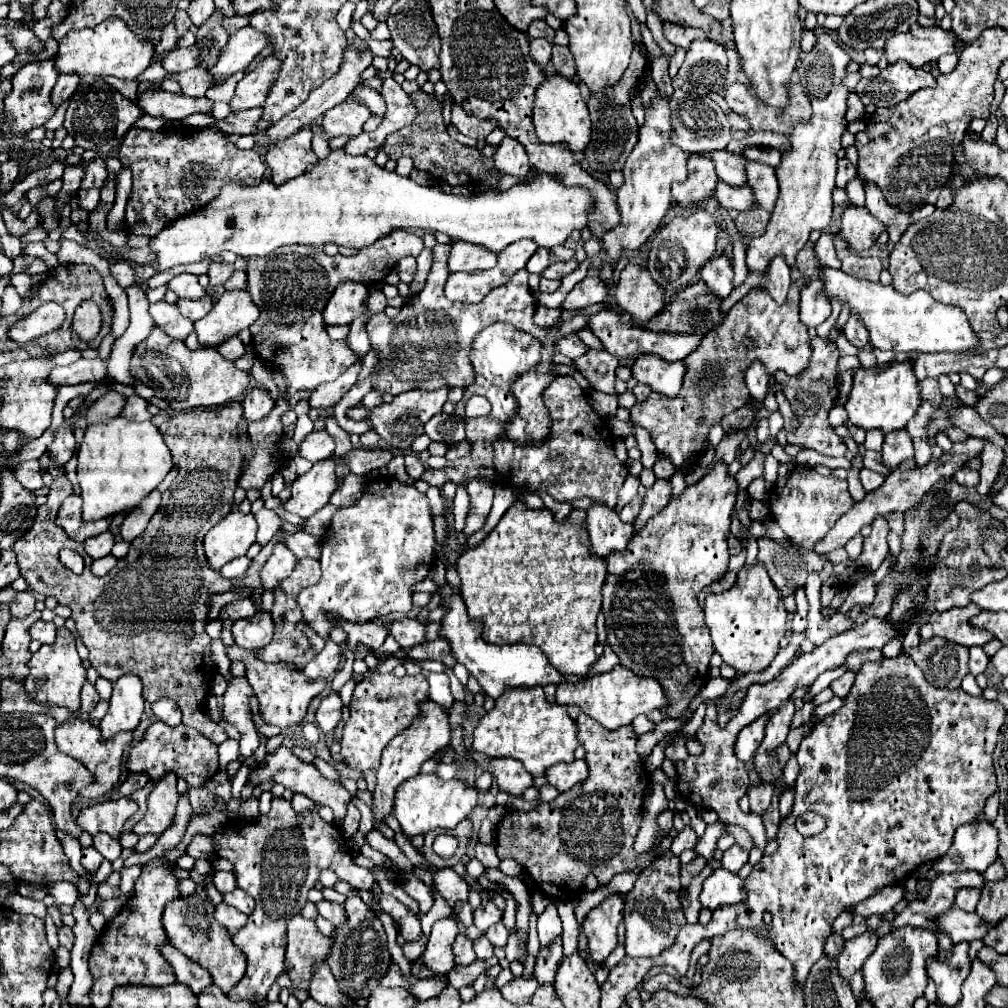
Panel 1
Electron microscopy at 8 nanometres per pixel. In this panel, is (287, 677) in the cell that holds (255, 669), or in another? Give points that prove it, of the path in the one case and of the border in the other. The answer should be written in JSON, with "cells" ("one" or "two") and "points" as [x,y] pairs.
{"cells":"one","points":[[271,675]]}

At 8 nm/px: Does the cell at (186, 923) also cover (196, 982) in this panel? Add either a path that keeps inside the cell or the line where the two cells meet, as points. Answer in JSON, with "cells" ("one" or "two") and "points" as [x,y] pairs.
{"cells":"two","points":[[168,945],[177,948],[184,955],[187,955],[188,959],[194,960],[197,964],[203,966],[205,970],[208,970],[211,973],[214,985]]}

